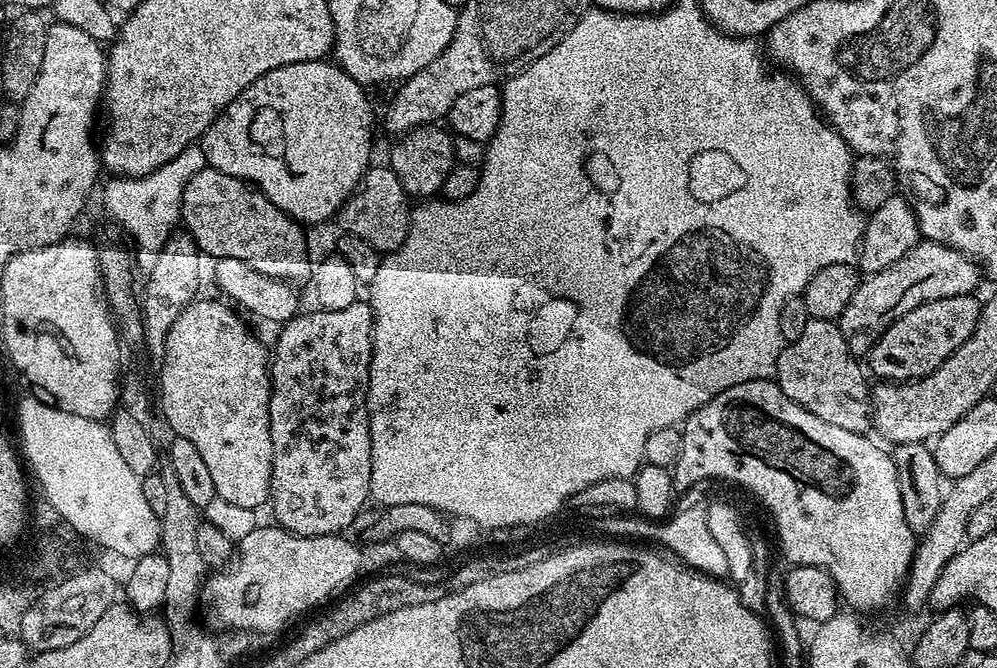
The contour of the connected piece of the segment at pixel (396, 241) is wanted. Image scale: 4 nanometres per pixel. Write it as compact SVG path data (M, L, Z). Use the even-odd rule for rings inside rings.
M369 167L360 187L340 207L338 221L340 220L341 229L339 231L362 238L362 242L370 242L370 246L374 246L377 252L387 254L398 250L402 242L406 242L408 227L412 221L410 197L391 167L376 167Z

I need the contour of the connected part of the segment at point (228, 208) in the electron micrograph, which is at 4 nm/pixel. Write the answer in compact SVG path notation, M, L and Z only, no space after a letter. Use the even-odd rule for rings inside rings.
M205 166L186 182L180 219L205 257L212 256L216 260L238 258L246 262L246 266L254 266L258 274L266 274L275 280L307 281L312 275L314 264L308 261L305 229L278 210L270 198L263 196L247 180Z

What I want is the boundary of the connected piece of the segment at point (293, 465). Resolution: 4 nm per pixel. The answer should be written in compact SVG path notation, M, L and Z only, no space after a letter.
M361 298L356 300L350 306L346 306L343 310L330 310L322 312L319 310L301 311L293 320L288 321L279 329L280 332L276 336L276 349L273 347L270 352L270 379L272 382L272 393L270 394L270 406L268 407L268 417L270 418L270 442L272 443L272 473L270 474L270 490L268 498L270 501L270 509L276 515L275 523L279 527L285 528L287 532L293 532L296 536L335 536L337 534L347 533L348 527L356 520L356 515L364 508L364 503L369 503L370 493L372 490L372 435L370 434L370 426L368 425L368 367L372 361L372 305L367 299Z

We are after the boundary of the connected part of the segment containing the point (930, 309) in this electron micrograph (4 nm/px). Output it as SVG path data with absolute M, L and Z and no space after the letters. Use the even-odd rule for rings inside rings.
M975 295L955 296L954 298L938 298L926 302L922 306L914 306L914 310L910 310L910 314L902 314L902 318L898 318L891 324L887 330L878 338L878 342L866 354L866 364L870 369L871 375L880 382L915 382L921 376L928 376L934 370L938 370L938 366L942 366L942 362L946 362L946 358L950 358L960 349L966 341L976 332L976 324L980 321L981 301Z

